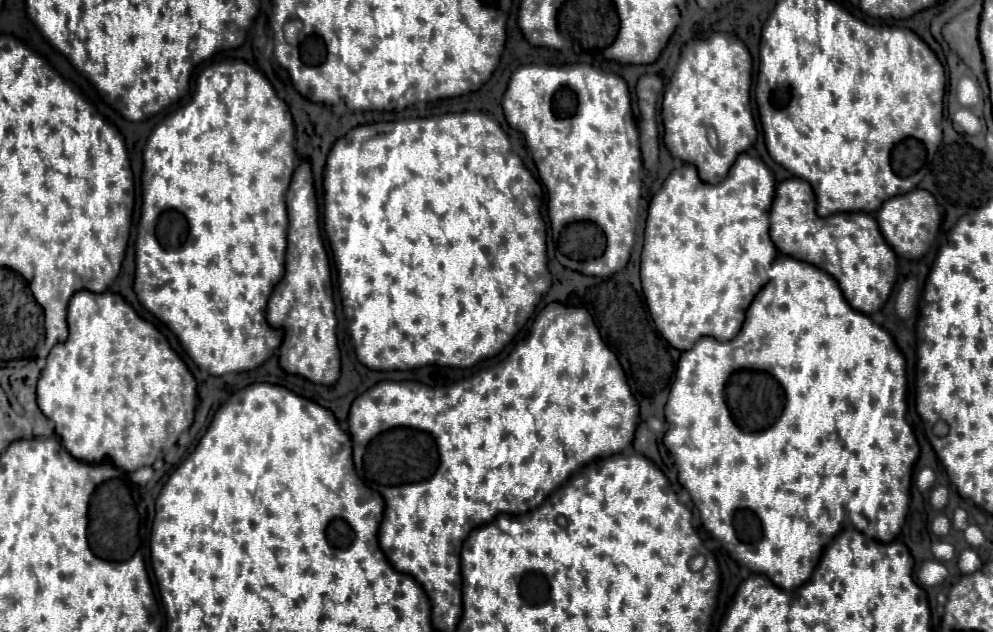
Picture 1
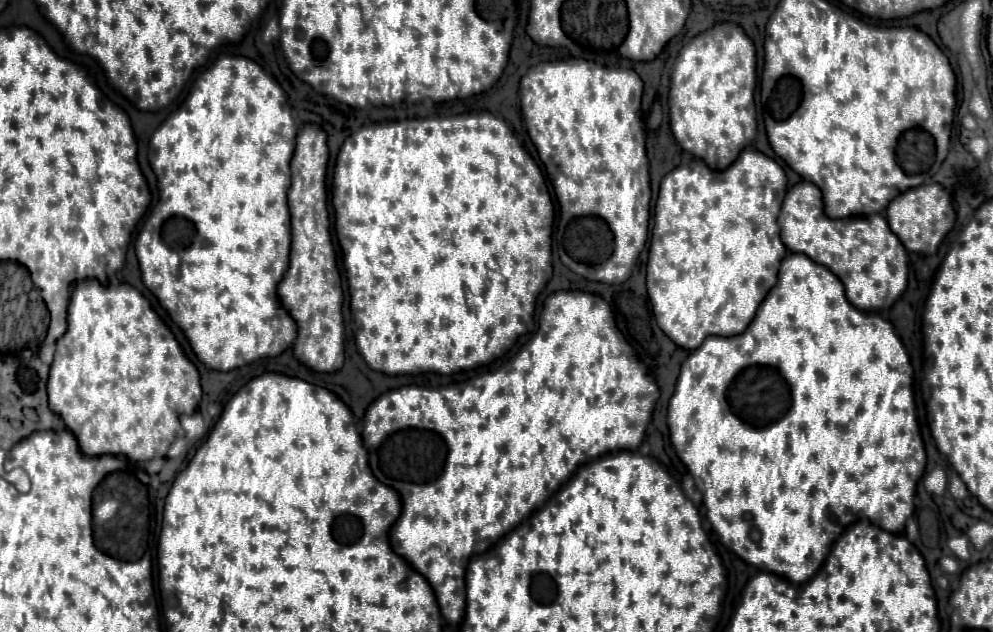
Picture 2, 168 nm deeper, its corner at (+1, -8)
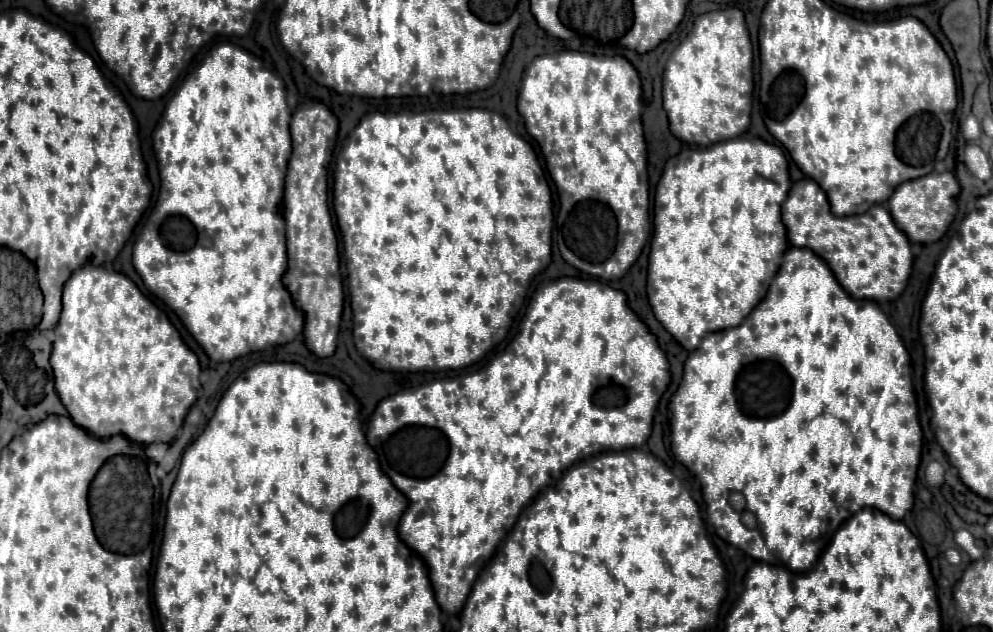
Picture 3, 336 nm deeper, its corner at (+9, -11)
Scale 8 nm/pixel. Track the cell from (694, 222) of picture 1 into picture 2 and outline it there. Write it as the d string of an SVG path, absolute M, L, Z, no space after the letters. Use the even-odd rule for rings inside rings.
M749 149L723 173L715 173L703 161L695 159L665 175L655 203L647 261L647 293L657 325L675 345L697 349L707 335L733 337L747 329L759 303L775 285L785 255L785 245L781 243L777 227L785 187L787 177L781 165Z

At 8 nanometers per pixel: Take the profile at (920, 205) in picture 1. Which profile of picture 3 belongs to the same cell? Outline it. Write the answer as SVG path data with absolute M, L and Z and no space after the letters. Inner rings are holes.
M941 172L941 174L927 174L915 180L903 182L899 188L895 188L893 196L889 198L889 212L897 226L909 236L911 242L935 242L939 240L955 212L957 212L957 196L961 192L961 186L953 172Z

